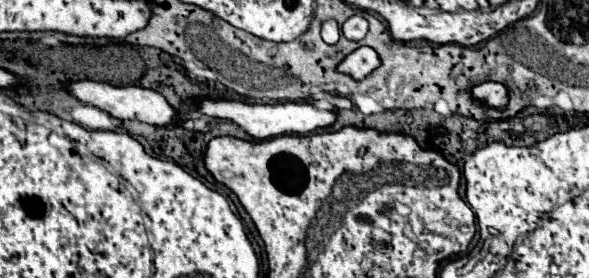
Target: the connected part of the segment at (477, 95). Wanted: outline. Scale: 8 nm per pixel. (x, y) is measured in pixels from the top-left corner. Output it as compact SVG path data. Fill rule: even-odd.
M481 82L477 86L473 86L471 90L471 98L483 102L487 108L495 108L495 110L505 110L509 104L509 92L501 82Z

